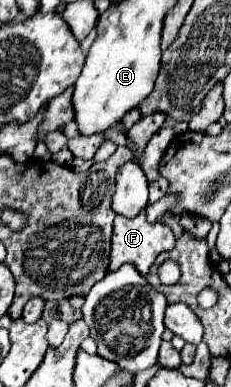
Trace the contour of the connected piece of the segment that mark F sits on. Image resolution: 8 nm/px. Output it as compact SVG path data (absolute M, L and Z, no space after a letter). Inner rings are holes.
M141 210L135 218L123 218L123 216L115 216L115 224L113 224L113 246L111 246L111 262L109 262L109 270L117 270L119 266L123 266L125 262L133 262L137 266L137 270L145 276L151 268L151 264L155 262L157 254L161 254L163 250L171 250L175 246L175 234L169 226L165 224L151 224L145 218L145 210Z

